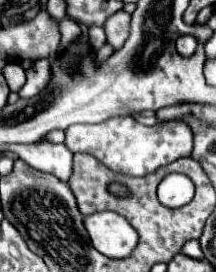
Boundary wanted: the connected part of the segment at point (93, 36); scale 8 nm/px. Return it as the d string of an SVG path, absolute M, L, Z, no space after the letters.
M92 27L92 29L88 29L88 37L90 37L90 45L92 45L92 49L100 49L102 45L104 45L104 41L106 41L106 35L104 35L104 29L102 27Z

